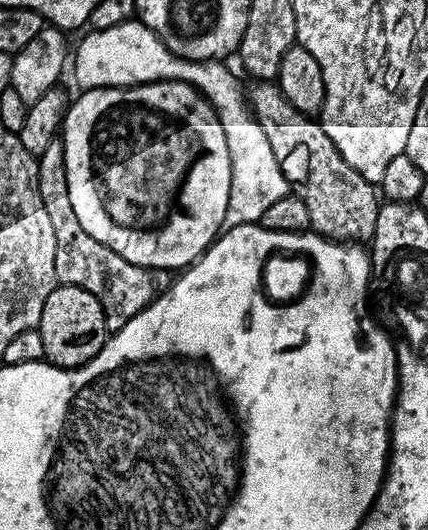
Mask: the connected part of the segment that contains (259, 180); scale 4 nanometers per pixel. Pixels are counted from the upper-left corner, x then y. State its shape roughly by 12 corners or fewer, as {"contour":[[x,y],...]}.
{"contour":[[137,19],[87,32],[79,90],[183,81],[224,127],[224,226],[261,222],[288,192],[222,61],[177,57]]}

